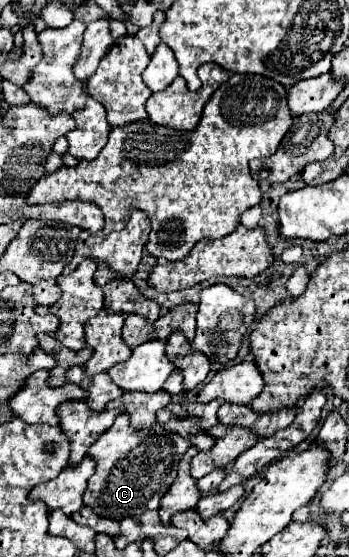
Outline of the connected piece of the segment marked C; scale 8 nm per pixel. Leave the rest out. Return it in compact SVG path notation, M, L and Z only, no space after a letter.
M121 413L115 423L89 447L91 459L97 467L89 477L83 505L97 511L97 515L113 521L137 517L145 511L157 509L161 497L177 477L181 455L189 449L189 441L179 435L163 435L159 425L145 431L135 431L129 425L129 415Z

